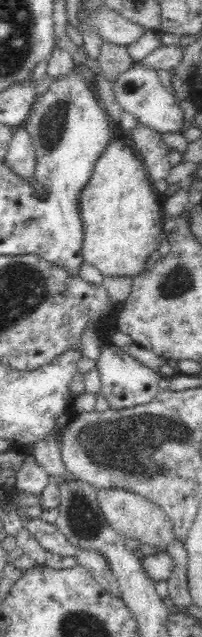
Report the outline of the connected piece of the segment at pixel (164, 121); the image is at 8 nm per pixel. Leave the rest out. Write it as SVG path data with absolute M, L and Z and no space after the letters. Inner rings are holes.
M135 63L132 68L124 71L112 86L114 95L123 112L128 112L152 130L164 133L183 133L186 125L183 125L182 111L178 106L179 98L162 84L158 77L158 71L144 63Z

